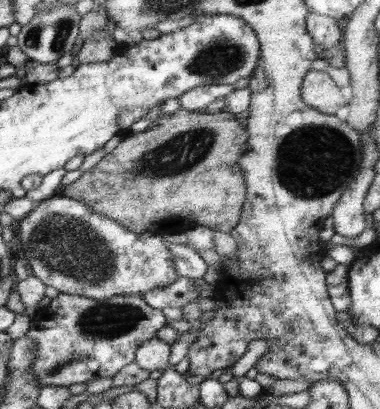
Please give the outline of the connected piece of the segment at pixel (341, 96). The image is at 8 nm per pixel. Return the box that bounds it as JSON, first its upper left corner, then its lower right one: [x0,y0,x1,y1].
[302,69,349,115]

